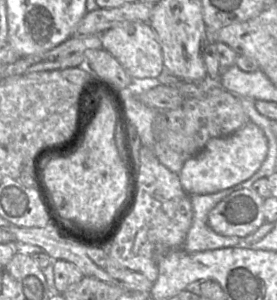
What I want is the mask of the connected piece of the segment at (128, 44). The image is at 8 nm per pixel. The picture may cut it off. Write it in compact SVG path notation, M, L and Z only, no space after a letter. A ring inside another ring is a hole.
M148 22L112 27L101 34L101 43L134 80L157 78L164 71L161 45Z

